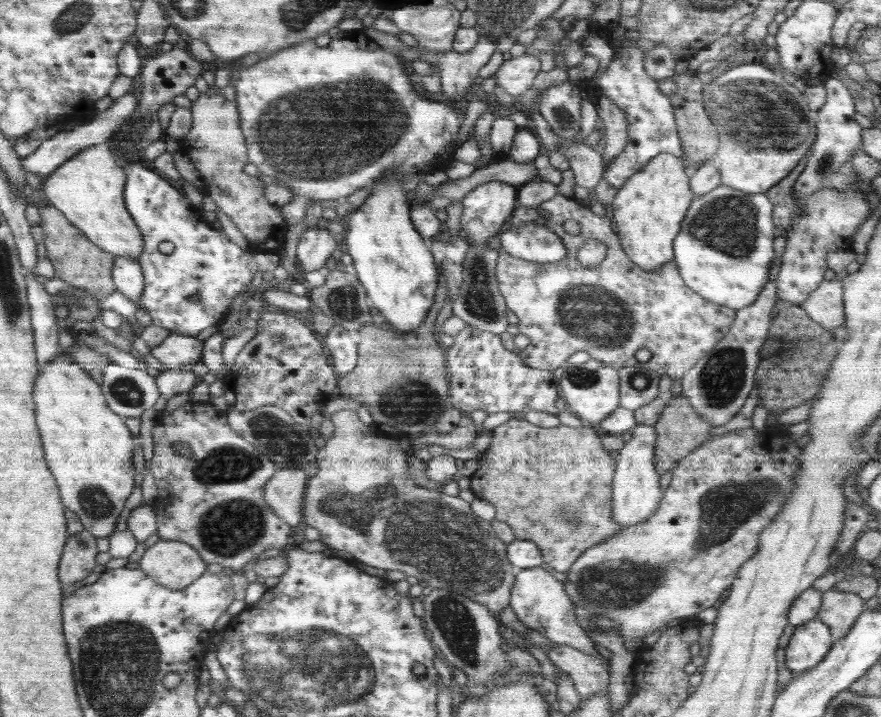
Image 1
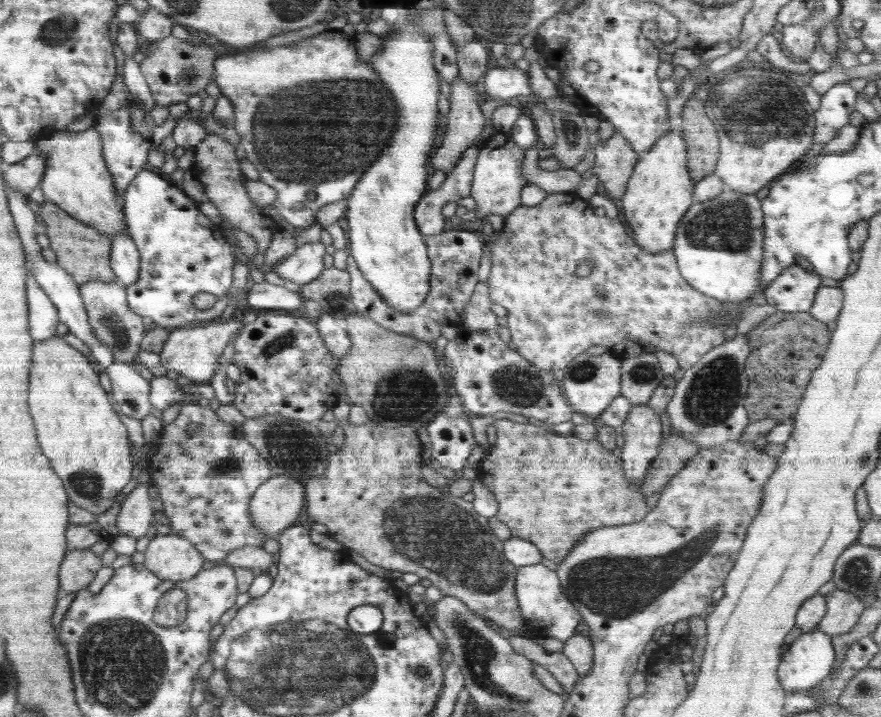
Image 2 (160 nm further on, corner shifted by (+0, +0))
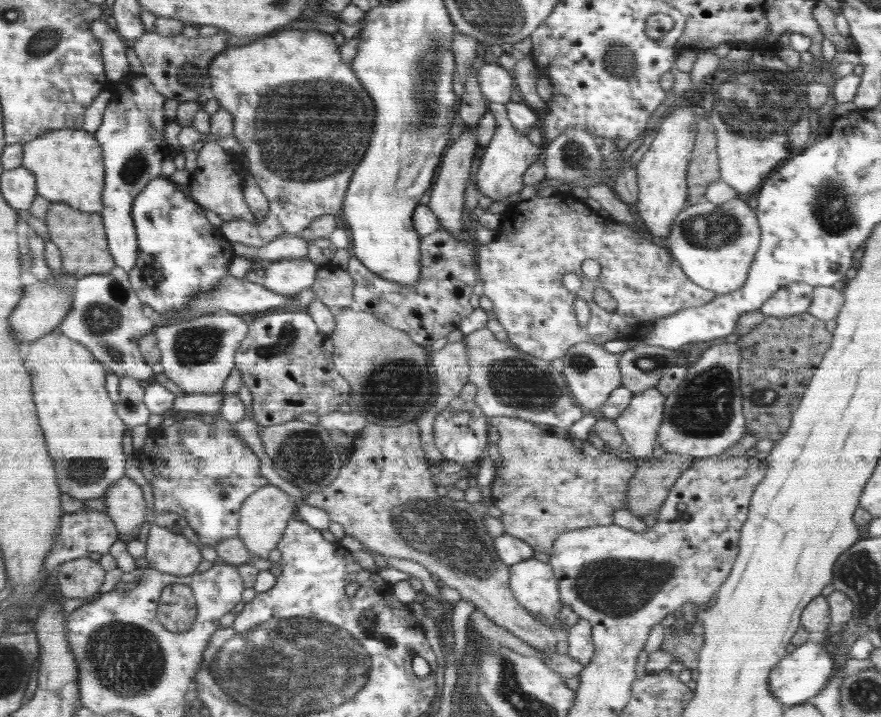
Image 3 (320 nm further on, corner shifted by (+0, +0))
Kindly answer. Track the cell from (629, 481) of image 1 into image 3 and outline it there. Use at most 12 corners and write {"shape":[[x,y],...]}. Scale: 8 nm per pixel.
{"shape":[[634,395],[614,419],[629,458],[652,458],[665,397]]}

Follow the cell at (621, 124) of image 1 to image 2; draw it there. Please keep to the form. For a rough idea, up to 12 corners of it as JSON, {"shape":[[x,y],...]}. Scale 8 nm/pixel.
{"shape":[[619,132],[597,144],[591,170],[621,199],[640,155]]}

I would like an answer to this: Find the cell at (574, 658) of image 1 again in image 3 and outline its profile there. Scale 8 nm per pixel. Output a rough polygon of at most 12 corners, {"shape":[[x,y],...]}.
{"shape":[[593,626],[568,628],[568,656],[586,666],[596,656]]}

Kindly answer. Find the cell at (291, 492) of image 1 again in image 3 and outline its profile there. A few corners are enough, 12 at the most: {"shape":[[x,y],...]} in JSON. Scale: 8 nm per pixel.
{"shape":[[263,486],[241,506],[241,541],[268,559],[292,516],[294,498]]}

